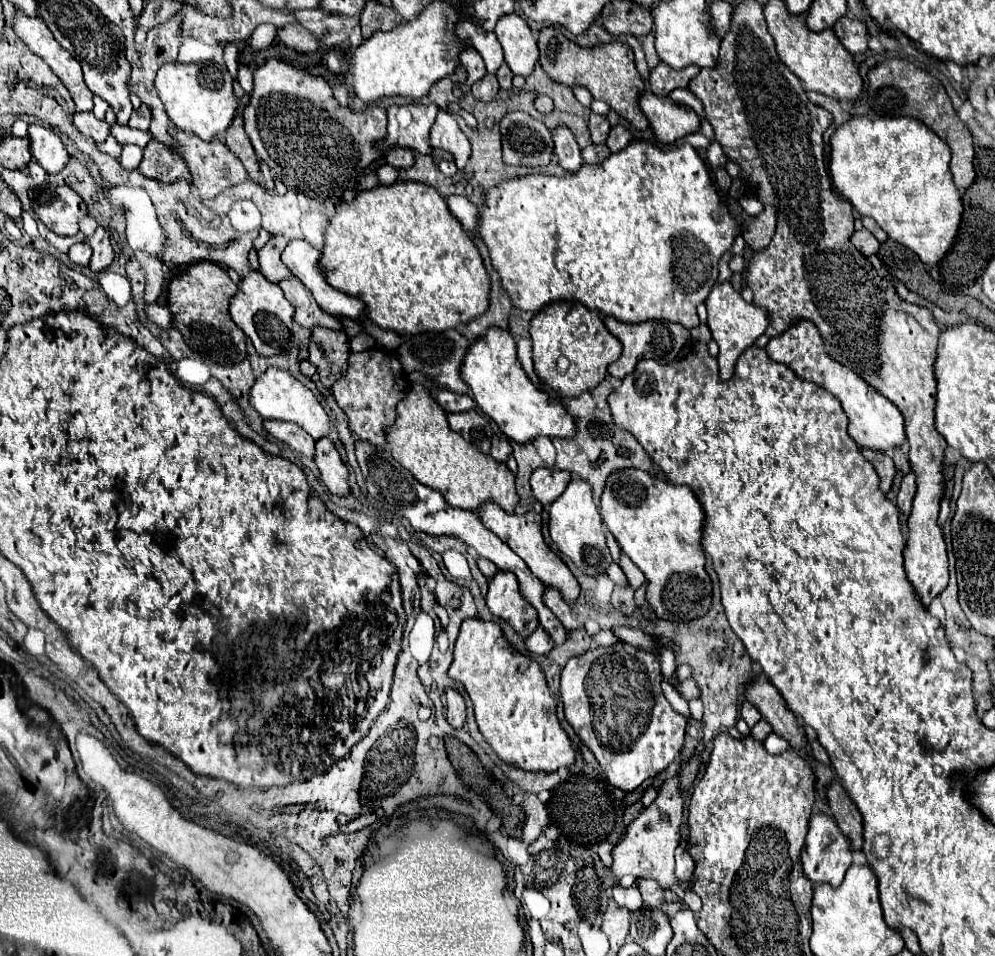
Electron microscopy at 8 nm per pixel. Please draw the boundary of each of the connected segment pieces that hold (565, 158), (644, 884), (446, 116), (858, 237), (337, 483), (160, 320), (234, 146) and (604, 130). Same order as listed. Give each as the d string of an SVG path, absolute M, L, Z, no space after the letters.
M558 127L552 139L554 139L554 153L558 157L558 163L566 171L578 171L582 167L582 153L572 131L568 127Z
M654 879L638 881L638 889L642 893L644 903L648 903L650 907L658 907L664 901L676 901L676 895L670 889L662 889Z
M442 109L436 115L436 121L430 131L430 143L434 149L444 149L444 151L454 151L456 165L462 169L462 161L470 159L470 143L466 143L466 135L454 121L450 113L444 113Z
M866 229L856 231L856 233L852 235L852 243L854 243L854 247L858 247L866 257L876 255L878 249L880 249L880 243L876 241L876 237L874 237L872 233L868 233Z
M324 437L316 443L316 465L322 473L324 485L330 489L332 495L348 495L350 485L348 485L348 467L342 463L334 443L330 437Z
M150 303L150 305L146 305L146 313L148 313L150 321L154 321L158 327L162 327L162 329L172 327L172 311L168 307L158 305L158 303Z
M244 105L238 107L238 113L230 125L230 129L226 131L226 145L228 149L244 163L250 179L258 185L262 185L262 173L260 173L260 163L258 163L258 157L250 145L250 139L246 137L246 131L244 131L244 117L242 117L242 111L244 111Z
M591 113L588 127L594 144L599 145L606 142L611 129L610 123L606 117L596 113Z

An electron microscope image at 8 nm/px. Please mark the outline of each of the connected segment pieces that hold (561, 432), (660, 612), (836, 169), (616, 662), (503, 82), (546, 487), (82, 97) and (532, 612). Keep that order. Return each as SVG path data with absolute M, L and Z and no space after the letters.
M492 327L486 331L482 339L478 339L468 355L464 357L462 377L472 389L474 401L478 407L488 413L500 431L516 441L516 443L528 443L540 435L546 437L558 437L558 439L570 439L576 433L576 419L566 411L564 403L558 401L552 403L550 395L542 389L538 389L524 373L518 357L516 357L516 341L514 337L498 327Z
M622 469L608 477L600 515L612 535L618 539L620 549L636 563L636 567L646 575L646 601L654 609L656 617L666 621L694 621L704 617L712 605L712 581L706 573L706 555L702 553L702 527L704 527L704 509L690 487L672 485L660 481L640 469Z
M852 117L850 121L846 121L844 125L840 125L832 139L830 139L830 147L832 147L832 155L830 155L830 171L832 171L832 181L834 181L834 189L838 195L842 195L860 215L868 215L872 217L886 233L890 239L898 241L900 245L906 245L908 249L912 249L920 261L924 265L934 265L938 263L946 253L948 249L952 247L954 243L954 237L958 233L958 227L960 227L960 221L962 221L962 211L964 211L964 205L962 205L962 195L960 191L956 189L954 185L954 179L952 179L952 173L950 173L950 147L946 141L942 141L932 129L928 129L922 121L918 119L912 119L912 117L876 117L874 121L870 117Z
M628 643L596 647L578 657L570 657L560 673L560 695L568 723L600 763L608 783L620 787L626 793L642 785L642 781L648 777L662 773L684 747L686 719L666 701L660 683L662 673L658 655Z
M504 63L500 69L498 69L496 77L498 77L498 81L500 81L500 87L502 87L502 89L512 87L512 77L514 77L514 73L510 71L510 67L508 67L506 63Z
M538 467L530 479L532 491L542 505L550 505L552 501L556 501L568 483L570 473L556 467Z
M16 13L14 31L30 47L30 51L40 55L62 79L76 103L76 111L92 111L94 93L90 93L86 87L78 61L74 61L72 55L58 45L46 23L40 17L26 17L22 13Z
M498 571L488 585L486 605L492 615L502 617L524 639L538 627L538 611L518 591L518 579L510 571Z

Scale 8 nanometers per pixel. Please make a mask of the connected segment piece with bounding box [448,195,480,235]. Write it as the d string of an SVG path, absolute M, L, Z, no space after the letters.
M452 195L452 197L448 197L448 207L460 219L460 223L464 225L466 231L470 231L472 235L478 235L476 227L480 221L480 211L476 205L472 205L464 195Z

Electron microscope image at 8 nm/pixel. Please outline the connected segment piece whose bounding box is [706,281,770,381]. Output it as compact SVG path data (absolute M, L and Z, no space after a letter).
M730 281L718 283L712 287L708 299L706 299L706 309L708 309L708 326L714 341L720 347L720 353L717 355L717 361L720 363L720 379L728 381L734 375L734 367L738 357L754 345L754 341L764 335L768 327L768 311L762 307L756 307L754 303L746 303L742 295L732 287Z

